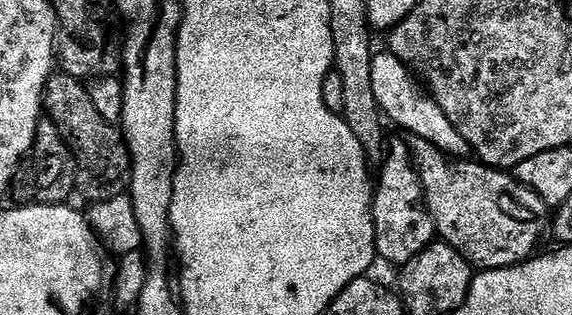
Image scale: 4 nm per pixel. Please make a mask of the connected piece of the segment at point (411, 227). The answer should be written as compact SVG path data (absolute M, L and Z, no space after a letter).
M399 140L387 150L387 159L379 170L373 186L371 215L375 229L375 253L380 259L392 262L396 268L407 265L426 246L436 241L437 235L431 214L423 199L423 189L411 163L411 153L406 141Z

